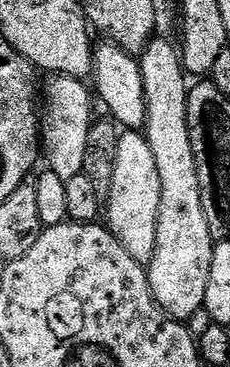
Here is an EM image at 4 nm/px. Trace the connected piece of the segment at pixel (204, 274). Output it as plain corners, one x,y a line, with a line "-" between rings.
150,40
145,50
140,53
141,74
143,75
143,91
145,92
145,124
143,132
149,141
151,155
155,155
155,167
159,167
159,223
155,235
155,251
149,260
147,272
149,286
157,305
173,320
188,322
195,311
205,308
207,283
211,279
211,263
213,262
213,246
211,227
207,223
207,215
203,211
203,199
199,187
199,171
195,163
195,151
191,147
191,135
187,123
187,103
190,86
185,85
187,74
181,63
181,55
176,44
169,41

